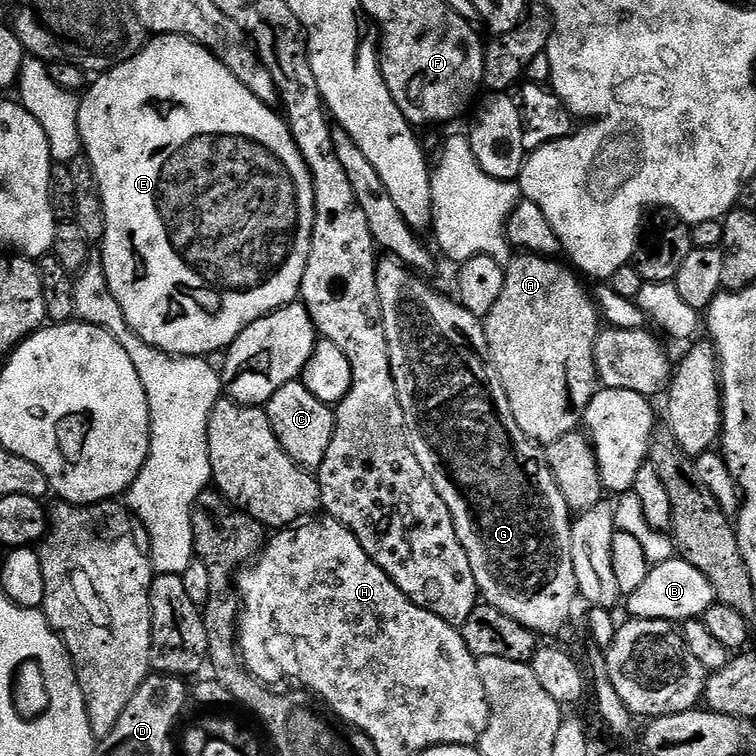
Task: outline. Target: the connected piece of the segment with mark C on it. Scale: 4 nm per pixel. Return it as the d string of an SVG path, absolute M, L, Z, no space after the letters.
M292 380L282 386L282 390L274 390L268 399L266 411L282 450L290 454L292 461L305 470L320 469L336 433L333 405L314 398L314 394L310 394L310 390L300 380Z

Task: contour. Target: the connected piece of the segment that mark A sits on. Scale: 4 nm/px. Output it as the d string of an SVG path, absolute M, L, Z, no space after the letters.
M536 254L513 255L504 269L502 298L498 298L498 302L494 302L494 310L490 310L490 314L483 317L486 338L490 346L490 354L496 364L498 374L502 378L502 386L506 386L506 394L510 398L510 410L514 410L514 422L518 422L518 426L522 426L522 434L526 434L541 446L558 442L558 438L562 438L562 434L570 434L577 431L584 419L584 412L588 409L590 402L594 398L594 394L598 391L594 348L596 340L602 331L600 309L596 307L596 301L590 295L590 292L584 289L583 282L585 283L585 281L571 267L565 266L563 263L560 265L558 261L559 259L556 258L541 258Z

